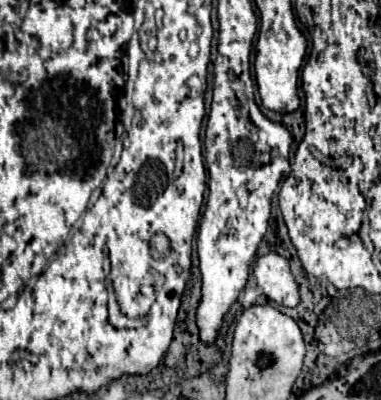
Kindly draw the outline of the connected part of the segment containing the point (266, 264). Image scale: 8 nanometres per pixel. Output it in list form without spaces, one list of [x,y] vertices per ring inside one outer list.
[[[277,253],[259,257],[253,263],[253,275],[263,293],[277,305],[297,307],[299,305],[299,285],[291,275],[289,261]]]

